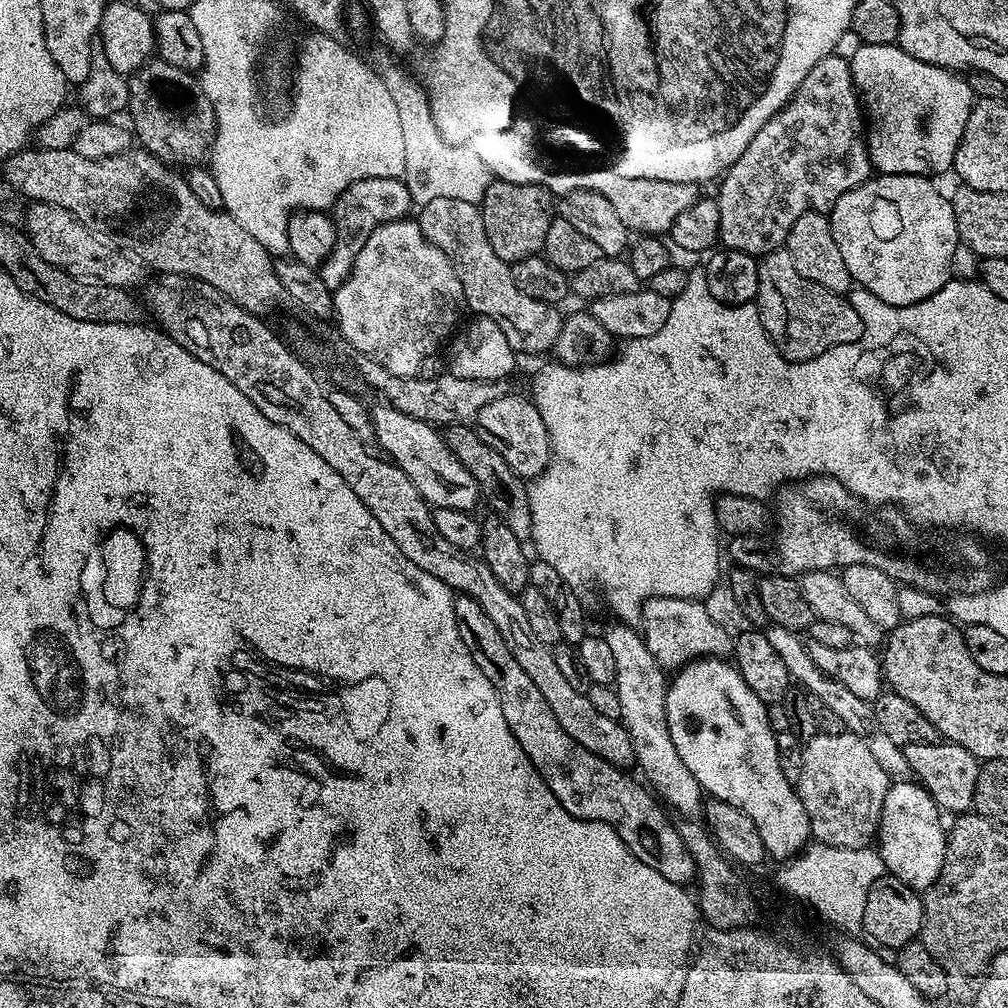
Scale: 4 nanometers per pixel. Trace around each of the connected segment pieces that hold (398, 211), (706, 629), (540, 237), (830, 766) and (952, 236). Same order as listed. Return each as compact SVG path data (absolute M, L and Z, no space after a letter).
M371 176L350 185L330 209L332 224L336 227L336 241L334 250L330 250L318 269L322 282L331 290L340 288L358 258L358 250L366 246L366 238L370 238L370 234L374 234L374 230L378 230L378 226L386 222L405 219L411 213L408 211L413 208L410 191L404 185L403 179L394 176Z
M665 596L645 600L643 608L640 609L638 628L648 644L650 654L654 654L660 667L665 670L679 670L691 660L706 656L724 658L730 652L730 637L713 618L710 618L699 600Z
M493 179L479 205L486 238L490 238L490 246L494 246L494 254L502 262L511 266L522 262L522 258L543 253L546 234L554 219L554 196L547 188Z
M847 730L842 734L820 732L803 745L803 750L798 791L810 818L812 836L832 848L864 850L880 831L882 802L890 783L888 772L878 766L874 754L870 754L870 746Z
M876 174L862 186L842 194L842 198L838 198L838 202L832 207L830 213L832 233L834 234L834 242L838 242L838 250L842 254L842 259L846 262L846 270L850 270L853 281L859 287L866 289L870 294L874 294L874 298L882 298L882 302L886 302L890 306L910 306L914 302L922 302L938 290L942 290L942 286L946 286L946 282L953 275L952 259L956 256L956 244L958 248L961 238L958 234L951 199L947 195L944 197L932 184L935 183L927 176L885 176Z

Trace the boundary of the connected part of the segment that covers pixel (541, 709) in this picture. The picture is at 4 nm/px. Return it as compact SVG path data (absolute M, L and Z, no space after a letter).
M457 595L454 599L454 614L458 622L458 634L462 634L462 642L466 642L474 662L478 662L478 670L482 670L486 678L490 678L490 686L494 686L502 702L502 714L506 714L506 722L514 738L518 738L518 746L526 750L530 762L536 767L538 774L546 782L546 786L550 786L554 798L558 798L560 805L571 816L576 816L580 820L602 822L616 829L620 840L626 842L634 858L646 862L650 870L658 870L662 878L681 886L688 886L688 883L691 885L696 878L696 863L694 858L690 858L690 850L686 850L686 842L682 842L675 823L671 819L668 821L669 813L662 807L661 801L639 779L638 781L631 780L625 769L614 767L610 762L598 758L598 754L590 754L590 750L578 746L578 742L574 742L570 734L566 734L566 730L558 726L558 718L554 718L550 706L546 706L546 698L542 698L538 686L530 682L526 670L522 670L522 666L514 662L514 654L510 654L506 642L502 642L502 634L494 630L494 622L490 622L490 618L486 616L486 610L482 610L482 606L474 598Z

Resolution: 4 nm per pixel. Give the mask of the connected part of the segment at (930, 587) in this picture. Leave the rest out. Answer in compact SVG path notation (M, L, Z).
M814 476L807 480L801 480L793 483L791 486L784 486L775 493L774 499L776 499L776 508L774 504L774 516L776 520L777 532L773 534L772 540L763 540L760 534L749 534L746 536L734 536L727 541L726 544L726 556L729 556L733 560L732 564L751 569L756 574L767 574L770 576L790 576L793 578L799 578L804 575L805 572L827 572L829 570L842 570L846 566L851 564L865 564L866 566L878 566L878 570L882 570L886 574L890 574L890 578L896 581L900 586L911 586L914 588L921 588L927 592L934 593L935 596L941 598L951 598L957 594L967 594L969 592L986 592L989 588L993 587L997 583L998 577L996 577L996 564L992 561L992 556L988 553L988 548L983 539L976 534L932 534L936 536L927 536L924 531L921 530L910 519L907 512L901 510L896 506L884 506L879 510L873 510L869 505L865 504L863 500L859 500L856 495L849 490L841 480L835 480L833 476Z

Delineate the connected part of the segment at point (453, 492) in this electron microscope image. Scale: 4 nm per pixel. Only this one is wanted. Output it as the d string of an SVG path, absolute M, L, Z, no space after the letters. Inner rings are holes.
M376 403L380 404L371 405L370 413L375 443L381 448L379 451L397 464L402 474L410 478L410 482L414 482L418 494L422 494L422 498L433 509L449 508L472 512L475 504L481 503L480 488L470 472L463 468L462 462L448 449L445 437L433 425L394 410L392 404Z

